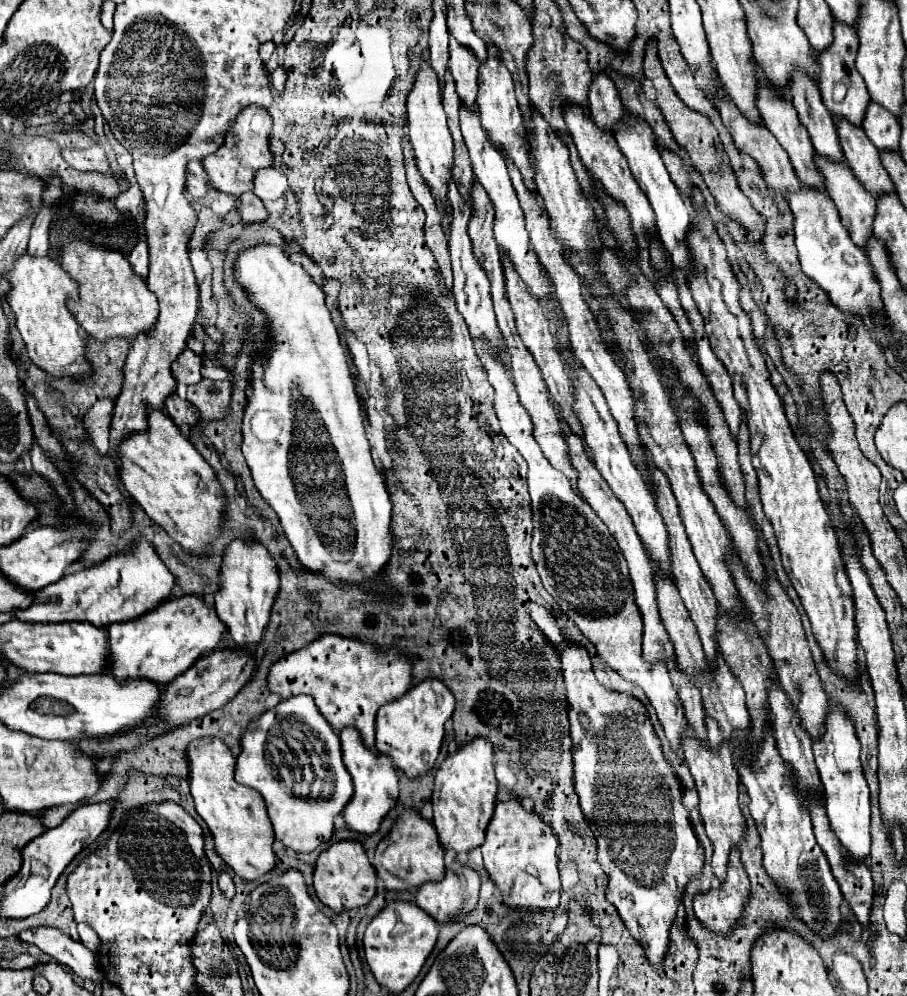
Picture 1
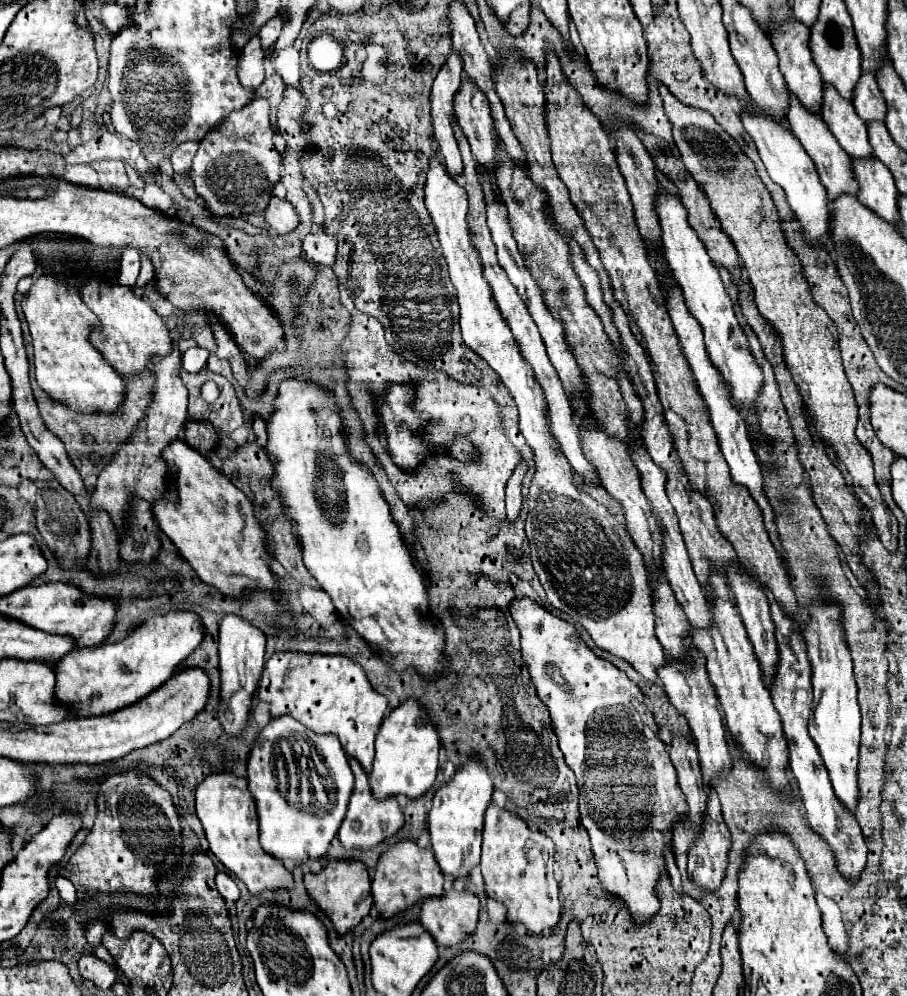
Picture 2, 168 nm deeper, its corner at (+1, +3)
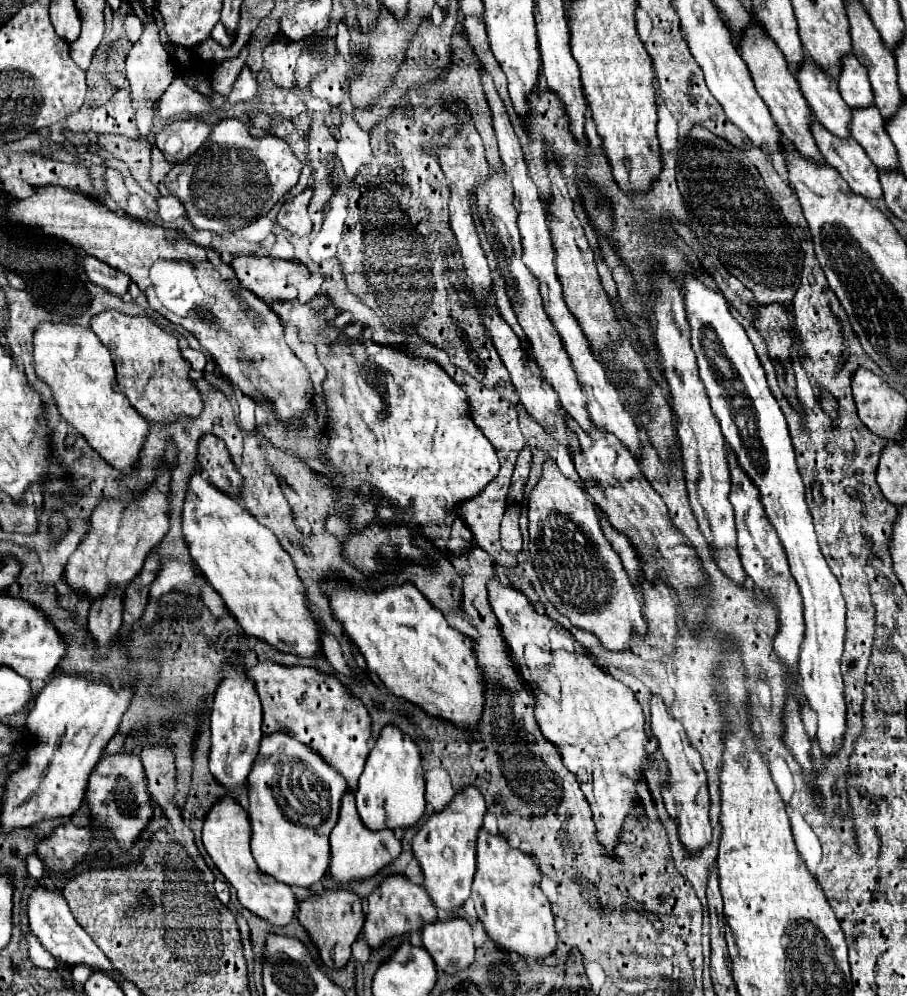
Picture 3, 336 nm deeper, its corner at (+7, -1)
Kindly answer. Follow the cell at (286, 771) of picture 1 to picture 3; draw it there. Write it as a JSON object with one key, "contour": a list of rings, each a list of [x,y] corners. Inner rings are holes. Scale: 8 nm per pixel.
{"contour":[[[271,733],[263,735],[261,739],[259,753],[247,777],[247,787],[249,821],[253,829],[251,851],[259,869],[287,885],[311,887],[313,883],[317,883],[329,867],[329,833],[337,823],[341,795],[347,789],[345,779],[341,779],[341,773],[337,773],[337,769],[333,769],[331,765],[325,765],[325,761],[321,761],[321,757],[313,753],[313,749],[301,745],[287,733]]]}

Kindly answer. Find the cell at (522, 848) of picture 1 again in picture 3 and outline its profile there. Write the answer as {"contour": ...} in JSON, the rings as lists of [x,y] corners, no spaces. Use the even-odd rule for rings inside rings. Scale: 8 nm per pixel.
{"contour":[[[485,829],[479,831],[477,873],[471,889],[477,917],[493,941],[527,959],[547,957],[557,945],[551,903],[541,891],[539,883],[541,871],[531,855],[523,853],[521,849],[513,849],[503,835],[491,835]]]}

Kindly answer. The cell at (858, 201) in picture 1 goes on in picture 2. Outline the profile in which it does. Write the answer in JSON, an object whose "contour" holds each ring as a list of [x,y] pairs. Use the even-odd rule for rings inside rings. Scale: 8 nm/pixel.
{"contour":[[[789,93],[787,121],[789,121],[789,127],[791,127],[791,131],[795,133],[795,137],[797,137],[797,139],[801,141],[801,145],[805,147],[807,155],[813,159],[815,169],[817,169],[817,173],[819,173],[819,179],[821,179],[821,183],[823,183],[825,189],[827,189],[829,201],[833,201],[839,193],[857,195],[857,181],[855,181],[853,171],[851,171],[851,157],[841,149],[841,145],[837,143],[837,139],[829,133],[829,127],[825,125],[825,121],[821,119],[821,115],[811,113],[809,109],[805,109],[805,107],[801,105],[801,101],[799,101],[793,93]]]}

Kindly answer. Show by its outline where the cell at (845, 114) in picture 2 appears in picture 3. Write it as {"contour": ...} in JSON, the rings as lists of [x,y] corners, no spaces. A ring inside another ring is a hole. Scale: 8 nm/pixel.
{"contour":[[[809,57],[805,63],[797,69],[797,79],[803,91],[803,97],[807,99],[815,119],[833,135],[847,139],[849,133],[849,121],[851,121],[851,109],[845,105],[845,101],[839,95],[837,81],[825,75],[823,69],[819,69]]]}

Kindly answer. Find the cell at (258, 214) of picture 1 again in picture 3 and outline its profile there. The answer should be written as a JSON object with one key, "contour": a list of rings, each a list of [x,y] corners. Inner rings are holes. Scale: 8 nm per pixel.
{"contour":[[[305,189],[301,195],[287,199],[281,203],[281,209],[277,213],[277,225],[289,231],[297,237],[307,237],[311,233],[309,229],[309,217],[307,217],[307,203],[311,199],[311,191]]]}

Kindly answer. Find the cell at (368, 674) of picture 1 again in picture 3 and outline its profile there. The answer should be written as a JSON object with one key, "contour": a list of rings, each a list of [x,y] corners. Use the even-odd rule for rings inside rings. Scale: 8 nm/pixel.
{"contour":[[[267,659],[249,669],[249,677],[255,679],[261,699],[263,733],[285,731],[297,741],[313,747],[347,779],[349,789],[355,793],[371,739],[371,715],[361,699],[357,699],[335,675],[327,675],[317,667],[281,665]]]}

